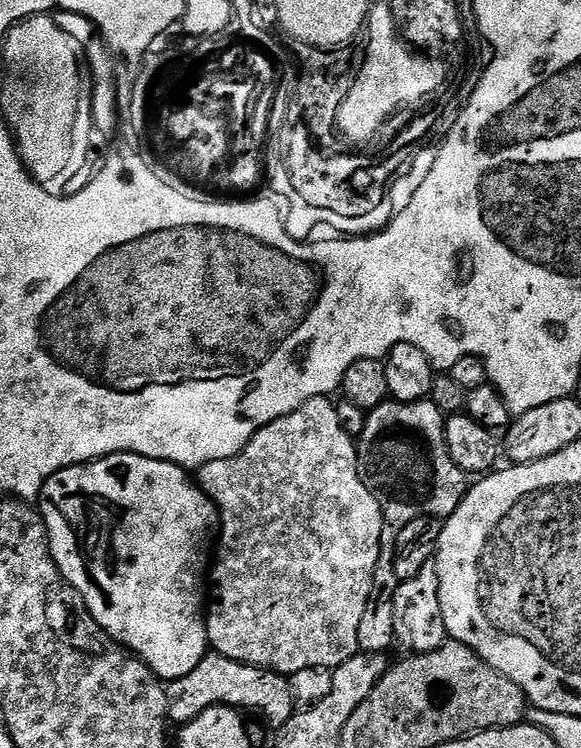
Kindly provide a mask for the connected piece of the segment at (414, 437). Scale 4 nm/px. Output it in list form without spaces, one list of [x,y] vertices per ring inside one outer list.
[[[391,398],[384,401],[376,408],[371,409],[366,415],[366,426],[362,430],[362,434],[358,438],[356,446],[356,457],[358,458],[358,466],[360,467],[360,477],[362,482],[366,482],[366,490],[370,490],[370,494],[374,494],[374,498],[378,498],[378,502],[384,509],[384,529],[382,530],[382,542],[380,543],[380,561],[378,566],[374,570],[374,586],[370,590],[370,602],[366,602],[366,611],[362,614],[362,622],[358,625],[358,646],[360,652],[364,654],[382,654],[385,653],[388,647],[393,647],[396,635],[394,634],[394,594],[396,588],[400,585],[400,579],[394,574],[394,554],[396,553],[396,539],[398,534],[402,530],[402,526],[406,526],[406,522],[410,522],[415,516],[421,515],[422,508],[419,508],[416,504],[432,504],[430,508],[431,515],[437,518],[447,518],[451,516],[453,508],[460,505],[461,500],[464,499],[466,491],[466,473],[454,462],[454,458],[450,458],[450,450],[446,446],[446,438],[444,437],[444,422],[446,416],[445,413],[438,410],[438,406],[432,404],[431,399],[419,400],[418,402],[398,402]]]

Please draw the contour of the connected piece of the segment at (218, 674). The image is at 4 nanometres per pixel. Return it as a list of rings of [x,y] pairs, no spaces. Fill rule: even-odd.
[[[209,654],[182,678],[167,685],[168,720],[173,725],[183,726],[190,723],[198,714],[219,704],[227,708],[252,710],[257,708],[265,721],[269,720],[276,730],[283,728],[284,723],[297,711],[298,705],[292,693],[292,685],[287,675],[273,672],[271,668],[256,668],[252,664],[234,662],[225,656]]]

